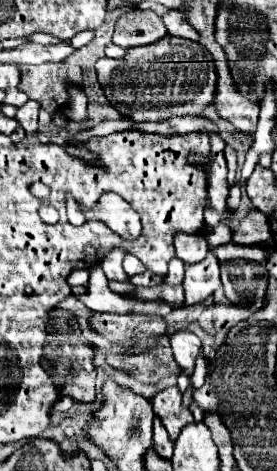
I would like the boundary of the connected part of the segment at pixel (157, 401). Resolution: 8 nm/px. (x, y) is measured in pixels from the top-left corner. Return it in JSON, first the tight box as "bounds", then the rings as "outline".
{"bounds":[152,386,194,442],"outline":[[[176,386],[166,388],[164,392],[156,394],[152,398],[152,408],[154,408],[154,414],[162,420],[162,424],[164,424],[172,442],[176,442],[180,430],[186,424],[194,422],[190,408],[182,406],[182,392]]]}

